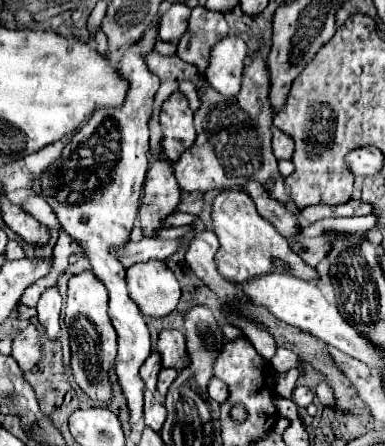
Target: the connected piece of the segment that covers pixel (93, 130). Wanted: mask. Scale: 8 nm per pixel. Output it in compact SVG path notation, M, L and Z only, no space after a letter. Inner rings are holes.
M153 25L139 43L131 45L117 65L123 79L129 81L127 103L119 109L105 107L103 111L95 111L95 115L71 137L71 143L63 147L61 157L55 159L35 181L39 195L51 205L65 233L77 241L77 245L89 259L91 271L109 291L109 317L119 337L115 369L119 385L129 403L131 425L143 417L145 383L139 375L139 367L151 353L151 339L139 307L129 297L125 283L125 267L111 253L111 249L129 243L131 229L135 227L137 221L139 197L149 163L147 153L149 153L151 103L159 87L159 79L155 79L155 75L147 71L143 55L147 55L147 51L153 49L155 39L157 25Z

